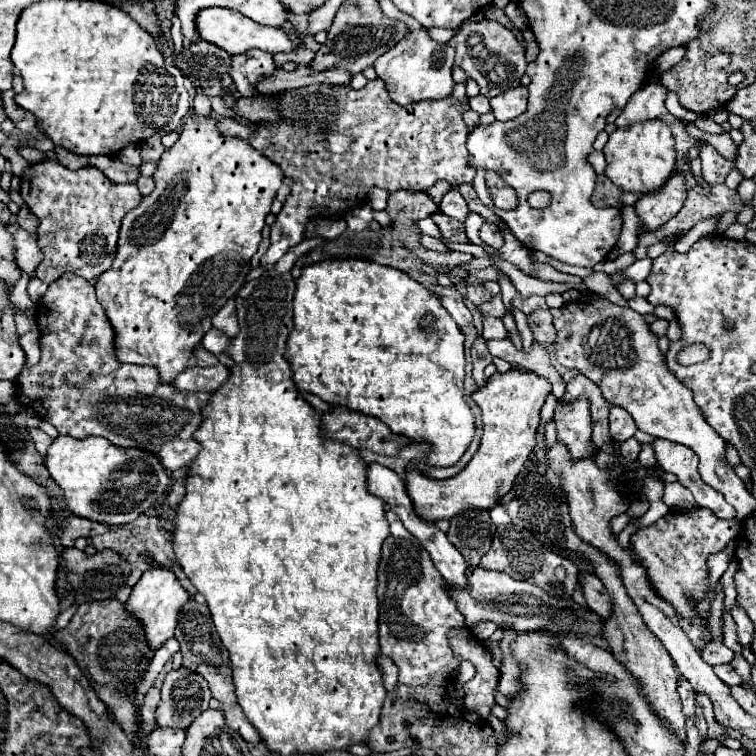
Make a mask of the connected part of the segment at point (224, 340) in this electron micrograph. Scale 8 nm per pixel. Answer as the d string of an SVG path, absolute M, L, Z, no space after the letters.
M211 327L201 341L203 341L203 347L205 347L209 353L213 353L223 365L227 365L227 367L233 365L231 359L229 359L229 355L225 353L225 351L227 351L227 345L229 345L229 337L227 337L223 331L217 331L215 327Z

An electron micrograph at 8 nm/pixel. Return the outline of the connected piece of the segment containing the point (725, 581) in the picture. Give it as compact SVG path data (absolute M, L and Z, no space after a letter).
M732 560L729 564L728 569L725 571L720 579L725 595L722 614L731 610L733 605L736 603L737 592L735 589L733 575L735 575L735 571L737 571L737 565L737 562L735 560Z

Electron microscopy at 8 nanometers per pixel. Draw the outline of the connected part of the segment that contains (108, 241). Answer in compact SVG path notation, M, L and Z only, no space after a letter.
M51 159L27 167L21 175L21 197L39 219L37 243L45 257L37 267L37 277L45 283L69 271L87 281L105 273L115 257L121 219L141 201L135 183L115 185L95 167L71 171Z

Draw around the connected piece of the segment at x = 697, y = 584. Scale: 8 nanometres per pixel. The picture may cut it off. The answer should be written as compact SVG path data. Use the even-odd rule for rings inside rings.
M693 509L693 511L671 511L661 517L651 527L639 529L631 535L633 551L639 563L647 569L647 575L655 587L655 591L675 607L683 617L693 619L699 617L697 609L691 607L689 599L699 599L707 591L707 557L723 551L739 533L739 521L719 519L709 509Z

